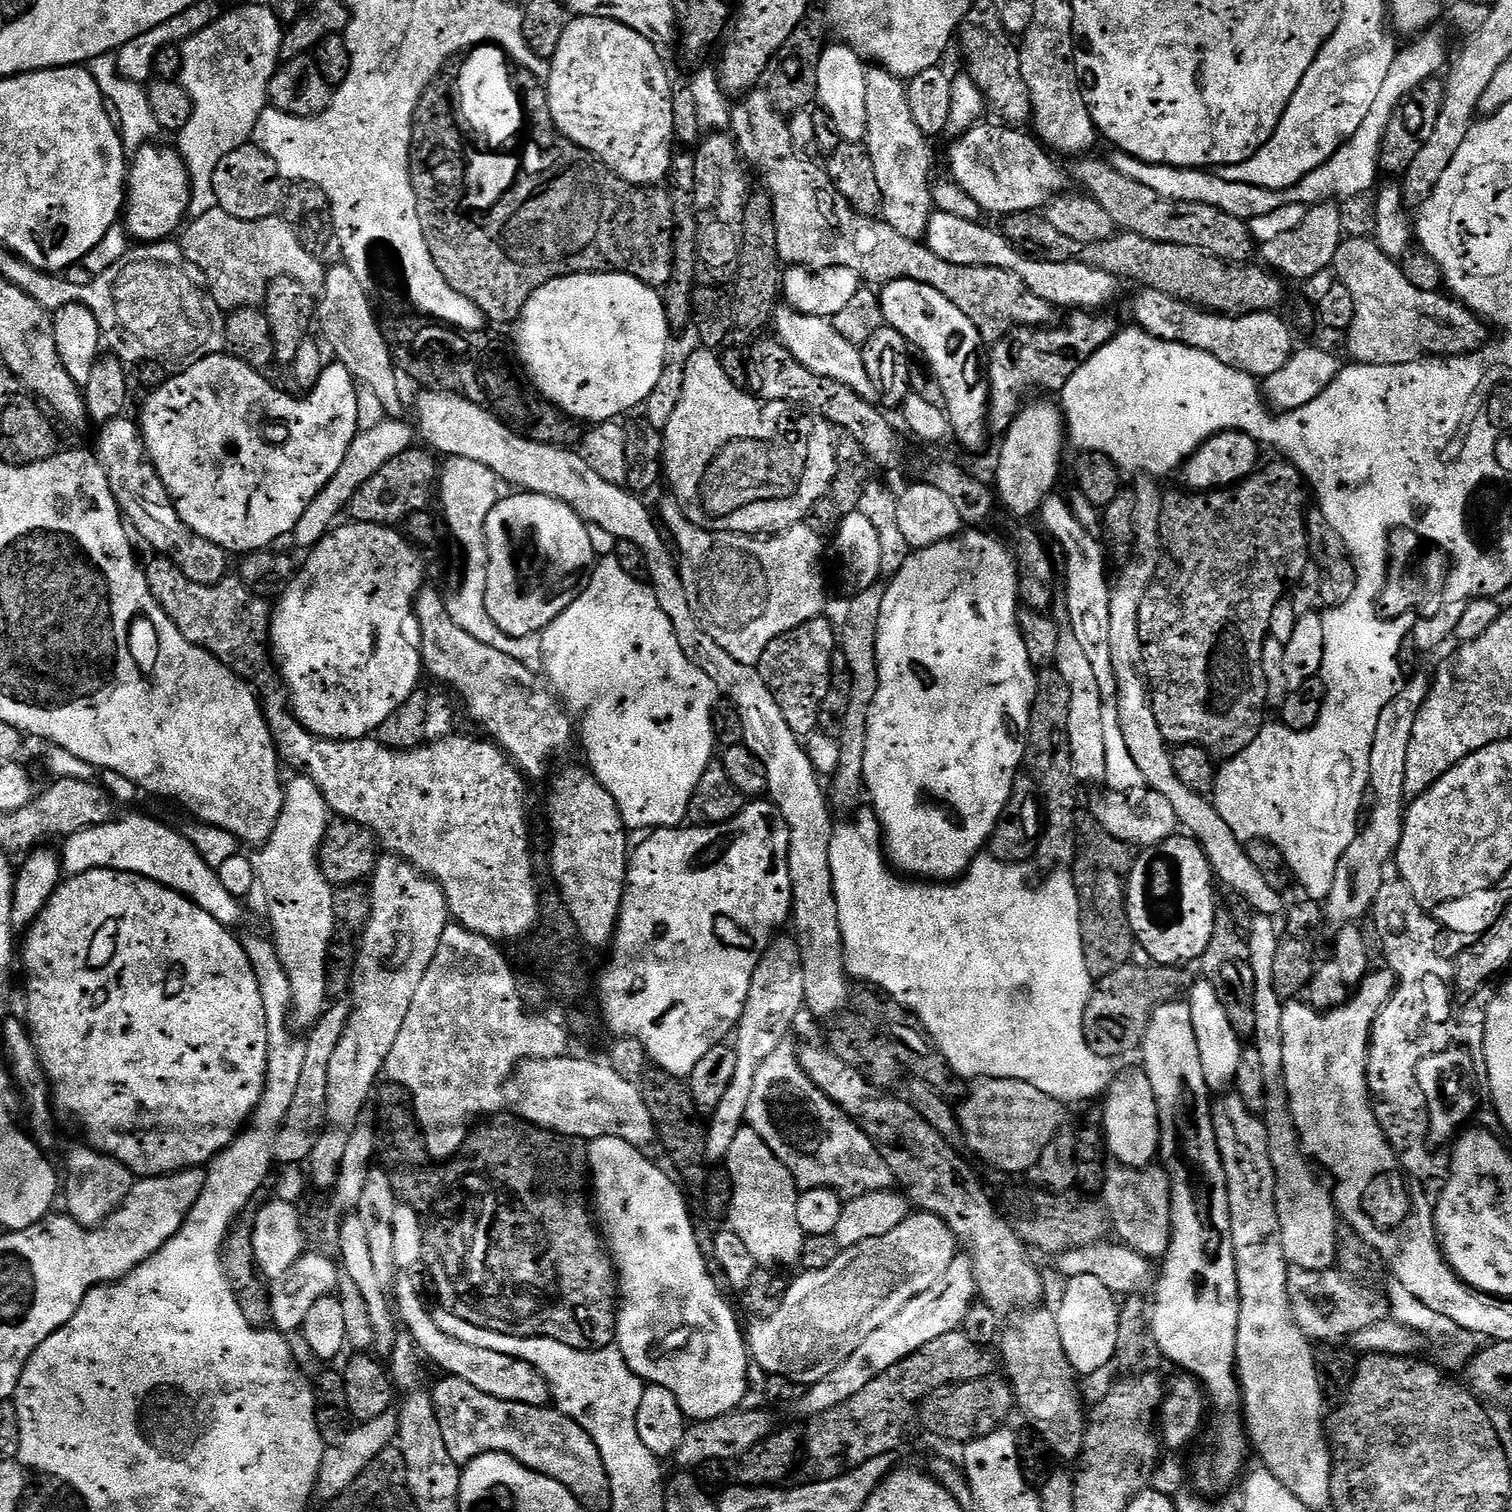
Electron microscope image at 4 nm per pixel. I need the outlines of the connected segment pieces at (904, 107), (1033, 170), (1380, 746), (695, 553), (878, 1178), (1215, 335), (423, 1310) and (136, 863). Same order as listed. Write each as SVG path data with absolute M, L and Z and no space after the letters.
M879 66L869 67L866 71L866 130L868 133L863 138L863 145L868 149L870 162L874 162L874 174L878 178L878 190L882 190L883 220L902 238L920 242L927 237L928 223L934 211L932 203L933 181L928 181L928 175L932 172L932 148L929 137L918 130L914 123L914 117L910 111L910 98L905 81L899 76L890 74Z
M981 122L976 127L965 132L963 136L953 139L952 149L948 152L948 168L952 171L951 179L958 185L958 187L966 194L970 194L970 198L974 198L974 202L978 202L978 206L985 213L988 212L1000 212L999 214L1007 214L1010 212L1035 212L1043 209L1047 205L1049 200L1053 200L1058 195L1061 195L1065 191L1064 188L1064 176L1066 180L1066 172L1059 168L1054 161L1051 160L1053 157L1050 155L1049 149L1045 148L1040 143L1039 139L1035 135L1029 134L1027 136L1024 130L1021 130L1016 126L1005 126L1003 123L995 122L996 124L988 124L989 122Z
M1416 676L1407 681L1400 689L1399 694L1382 710L1378 718L1378 730L1374 730L1374 746L1370 750L1370 774L1368 783L1370 785L1370 796L1376 801L1372 804L1372 817L1357 831L1354 842L1346 846L1346 854L1338 862L1338 870L1334 872L1334 886L1330 886L1328 899L1323 901L1324 924L1339 930L1348 924L1356 924L1360 919L1367 917L1372 910L1372 903L1378 898L1378 890L1386 882L1384 867L1393 863L1396 855L1396 847L1400 844L1402 830L1404 829L1404 814L1406 811L1406 750L1410 750L1410 738L1414 734L1414 722L1418 722L1418 714L1428 697L1430 687L1429 677Z
M671 498L661 502L660 516L662 524L664 519L663 527L674 541L678 553L680 577L686 590L686 599L690 601L690 610L694 610L694 618L698 618L702 630L706 630L706 634L710 634L710 638L714 638L714 642L718 642L718 646L730 654L730 658L743 664L759 665L760 655L766 646L770 646L770 642L774 642L774 638L802 626L802 622L810 622L825 611L824 568L820 565L824 544L808 522L795 524L785 532L767 538L730 532L707 532L691 524L680 509L680 503Z
M779 1044L762 1062L762 1066L758 1066L758 1074L754 1074L754 1084L750 1090L747 1127L753 1128L787 1166L796 1180L797 1189L830 1188L848 1198L891 1189L894 1184L892 1172L886 1162L880 1159L872 1139L825 1092L814 1086L814 1082L802 1070L797 1049L792 1049L790 1044Z
M1144 290L1141 293L1132 308L1135 323L1154 338L1202 350L1218 358L1218 362L1257 378L1278 374L1292 357L1292 332L1279 320L1279 315L1251 312L1248 316L1220 316L1217 312L1206 312L1161 292Z
M412 1274L397 1275L394 1281L394 1310L398 1315L403 1331L414 1338L416 1347L420 1349L425 1361L437 1364L448 1376L456 1376L462 1382L468 1382L482 1394L490 1394L494 1398L502 1398L506 1402L522 1402L526 1406L545 1407L552 1400L552 1389L548 1379L530 1362L510 1358L506 1354L498 1354L494 1350L482 1350L479 1346L466 1346L466 1342L458 1342L438 1330L432 1317L433 1309L424 1305L420 1297L420 1288Z
M128 816L125 820L116 818L97 828L87 828L69 836L63 844L62 868L68 876L77 876L95 868L138 874L173 888L223 924L236 926L244 916L240 909L241 901L222 886L219 871L204 861L203 854L182 833L148 816Z

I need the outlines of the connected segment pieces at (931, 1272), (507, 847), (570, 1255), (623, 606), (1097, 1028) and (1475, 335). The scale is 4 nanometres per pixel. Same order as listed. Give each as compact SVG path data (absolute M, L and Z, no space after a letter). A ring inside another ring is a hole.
M916 1210L898 1226L894 1226L894 1230L890 1230L890 1234L882 1234L882 1238L866 1238L866 1242L858 1242L852 1248L843 1249L834 1258L834 1262L830 1262L830 1266L826 1266L826 1270L818 1270L817 1272L801 1271L799 1273L800 1277L789 1283L786 1294L782 1298L782 1306L778 1306L778 1310L774 1310L774 1314L769 1320L753 1319L749 1328L747 1325L746 1347L755 1367L757 1364L768 1376L785 1376L805 1386L817 1384L822 1378L826 1378L826 1374L830 1374L838 1366L842 1366L842 1362L846 1362L846 1358L850 1358L850 1354L854 1354L854 1350L858 1350L858 1346L862 1346L862 1342L866 1342L867 1336L874 1334L874 1330L878 1330L878 1326L890 1322L890 1318L894 1318L894 1314L898 1314L898 1310L902 1310L902 1306L906 1306L906 1302L910 1302L910 1298L918 1298L918 1294L930 1290L930 1286L934 1286L934 1282L938 1282L938 1278L942 1278L942 1274L946 1274L950 1262L957 1254L958 1241L956 1235L950 1230L948 1223L934 1214Z
M272 696L262 704L264 717L268 720L268 729L272 735L272 742L276 745L276 754L285 765L293 769L293 773L310 778L314 786L322 792L322 798L326 798L329 809L337 817L345 820L353 820L355 824L366 826L382 841L389 853L399 856L407 864L413 864L418 871L436 881L444 890L444 897L448 903L451 919L479 936L485 936L490 941L500 940L523 941L529 934L537 931L542 920L542 899L536 893L536 876L532 873L532 844L528 841L528 788L524 785L525 777L519 767L495 743L484 740L471 740L468 736L453 734L444 740L425 743L419 748L407 752L397 752L381 744L375 738L362 740L323 740L321 736L315 736L313 732L306 730L296 720L291 707L286 703L285 697Z
M492 1118L487 1122L481 1123L475 1131L469 1135L465 1145L460 1149L458 1155L447 1161L443 1166L432 1166L436 1168L424 1168L421 1172L415 1172L414 1169L403 1169L399 1175L405 1180L406 1186L399 1189L398 1196L401 1201L414 1201L415 1209L420 1215L424 1224L424 1260L430 1271L436 1275L436 1288L440 1291L441 1301L447 1302L454 1314L458 1314L458 1318L466 1318L466 1322L474 1322L474 1326L482 1326L483 1328L491 1328L493 1330L522 1330L526 1336L545 1336L551 1340L562 1342L571 1348L577 1348L583 1352L597 1352L599 1348L611 1348L616 1344L616 1317L618 1315L618 1277L616 1275L616 1265L612 1263L612 1257L609 1253L610 1237L608 1236L608 1220L604 1220L604 1215L600 1213L602 1206L600 1205L600 1190L596 1186L593 1187L590 1194L590 1169L588 1167L588 1144L581 1140L578 1136L561 1136L559 1134L550 1133L541 1130L536 1124L529 1124L527 1120L519 1118L511 1118L512 1120L496 1120L500 1118ZM496 1156L500 1156L501 1164L497 1172L492 1172L492 1163L495 1162Z
M615 555L605 556L591 569L586 583L581 587L576 600L554 622L550 622L548 627L542 633L542 657L543 675L550 685L553 693L558 697L561 705L569 713L580 715L580 724L578 720L578 740L584 743L584 752L588 755L586 761L587 767L593 776L596 777L610 798L618 806L622 814L622 822L625 828L635 830L635 828L644 828L643 830L655 830L658 828L674 828L683 825L688 820L688 807L690 798L694 794L694 786L702 778L702 774L708 769L708 765L713 763L712 756L712 707L718 701L716 684L678 646L678 638L674 634L674 626L670 626L670 618L662 614L662 606L658 606L658 598L655 591L647 583L639 584L641 581L635 576L631 576L626 570L622 570L620 561Z
M1131 962L1124 964L1114 974L1103 976L1100 980L1095 981L1092 997L1088 1000L1086 1014L1084 1015L1084 1033L1088 1048L1094 1050L1094 1054L1117 1058L1124 1056L1127 1052L1132 1052L1141 1047L1144 1042L1144 1035L1148 1029L1150 1018L1158 1006L1168 1004L1172 1000L1181 999L1182 993L1189 987L1190 979L1183 967L1180 966L1138 966Z
M1350 236L1341 239L1334 273L1336 272L1335 279L1350 290L1350 298L1354 298L1354 322L1348 327L1346 339L1348 339L1348 352L1355 363L1398 366L1429 358L1470 355L1471 352L1481 351L1489 343L1489 329L1485 321L1465 308L1460 301L1449 298L1439 291L1426 293L1412 286L1406 280L1401 265L1393 257L1386 255L1378 247L1375 239L1368 237L1367 240L1364 236Z

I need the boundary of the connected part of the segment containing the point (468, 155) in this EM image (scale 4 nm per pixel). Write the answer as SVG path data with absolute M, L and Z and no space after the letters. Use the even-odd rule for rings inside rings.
M478 44L463 58L449 63L420 96L412 118L408 174L414 190L422 234L442 278L458 294L468 298L491 323L493 320L496 324L511 325L519 320L520 312L526 306L530 294L559 276L577 276L587 272L621 272L638 278L657 290L663 289L664 285L670 282L672 235L676 233L676 223L671 212L669 193L660 186L641 186L626 182L584 148L572 144L556 129L556 123L552 121L547 87L537 77L531 76L525 68L512 63L506 53L495 44Z

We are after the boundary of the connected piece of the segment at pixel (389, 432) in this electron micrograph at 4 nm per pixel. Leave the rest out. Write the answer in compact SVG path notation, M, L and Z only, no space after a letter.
M385 418L373 429L361 431L354 438L354 442L348 445L346 458L341 460L338 466L338 474L334 474L334 478L330 478L330 482L326 482L326 486L318 490L318 498L314 498L310 506L306 506L306 514L298 518L298 526L290 534L291 539L296 539L298 547L304 548L303 550L315 548L317 542L323 536L327 536L337 521L341 519L339 518L340 512L342 516L348 503L354 498L354 494L358 494L358 490L366 482L370 482L370 478L374 478L374 474L378 474L378 470L382 470L382 466L386 466L390 458L398 458L398 454L407 452L413 447L413 425L403 424L402 421L403 419L400 418Z

